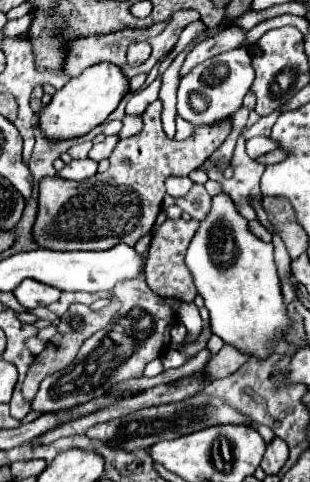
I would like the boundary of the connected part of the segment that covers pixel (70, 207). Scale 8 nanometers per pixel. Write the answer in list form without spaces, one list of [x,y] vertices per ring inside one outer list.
[[[154,101],[142,115],[144,127],[138,135],[122,139],[112,155],[110,167],[84,181],[66,181],[46,177],[40,183],[38,217],[34,223],[34,239],[44,249],[54,251],[106,251],[118,243],[134,247],[140,237],[150,233],[166,195],[164,181],[168,177],[186,177],[198,169],[228,137],[232,121],[210,127],[194,127],[194,135],[186,141],[168,139],[160,123],[162,103]]]

